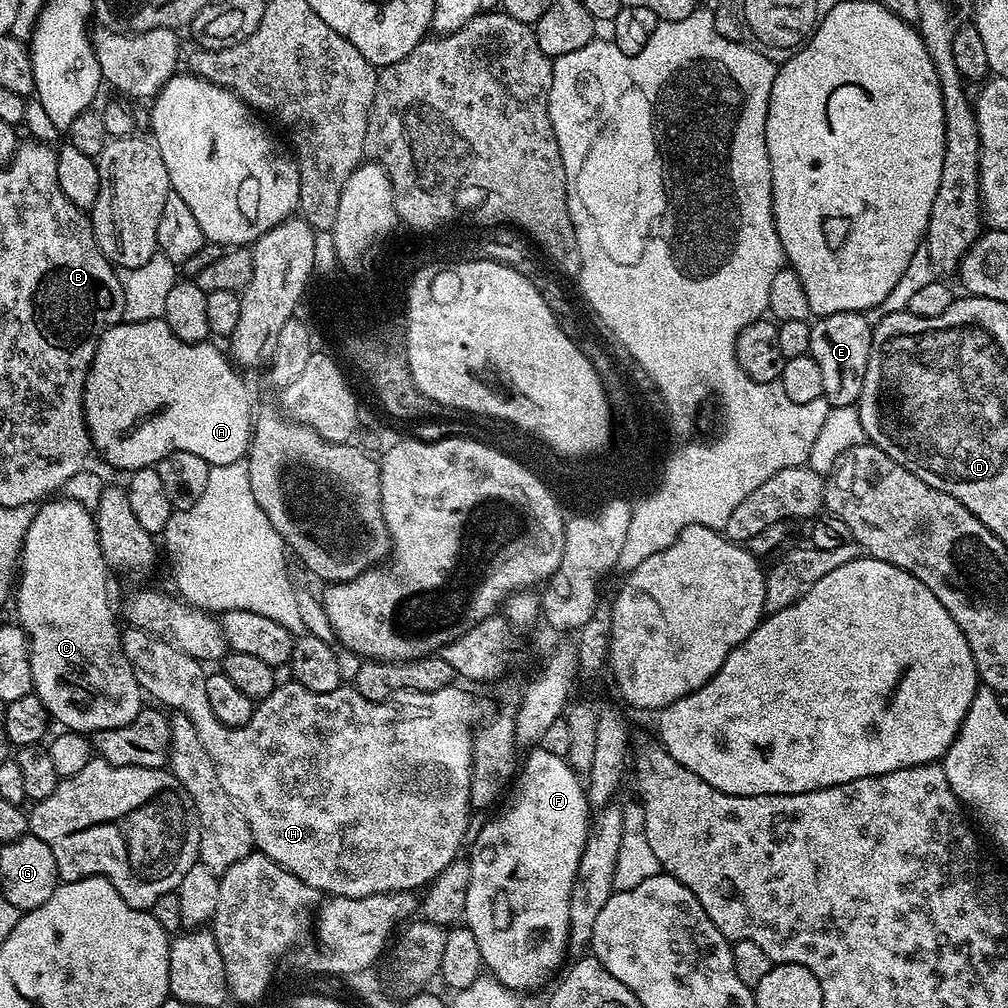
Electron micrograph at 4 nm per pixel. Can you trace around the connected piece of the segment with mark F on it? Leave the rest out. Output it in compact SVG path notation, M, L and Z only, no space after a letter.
M538 746L527 754L510 788L512 801L495 817L496 832L500 832L500 900L512 904L512 920L500 924L500 976L497 981L517 994L538 987L560 963L565 963L564 955L570 952L572 883L578 874L590 827L588 793L567 759Z

